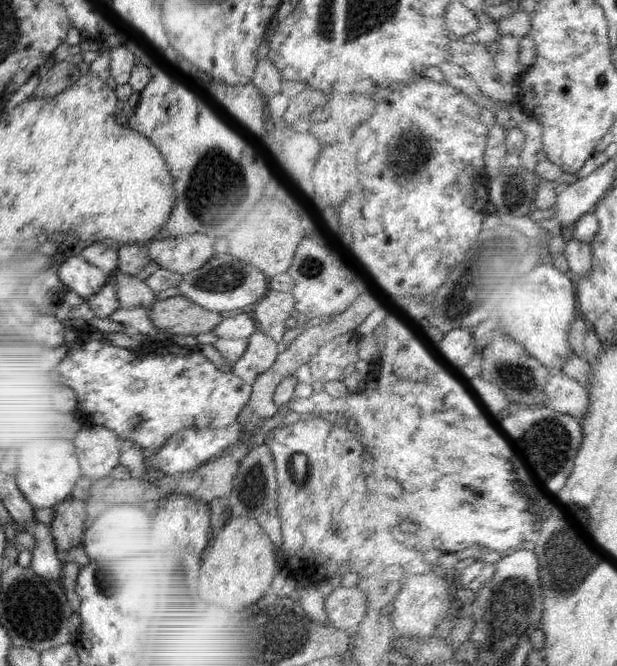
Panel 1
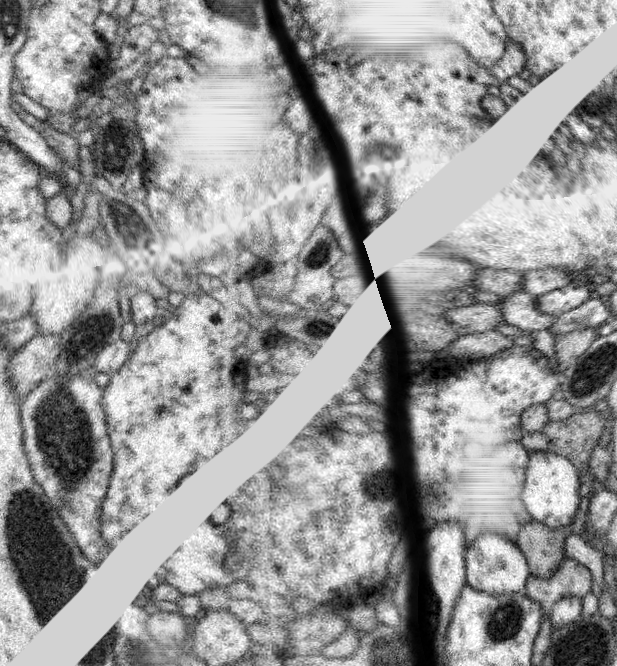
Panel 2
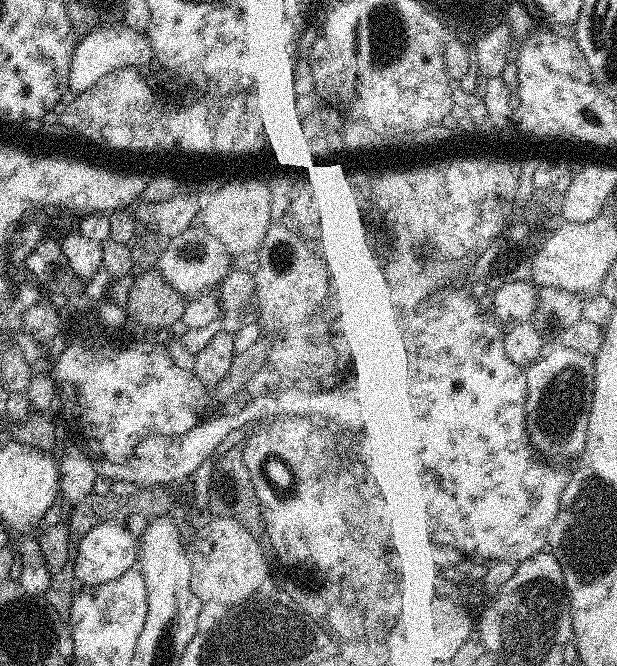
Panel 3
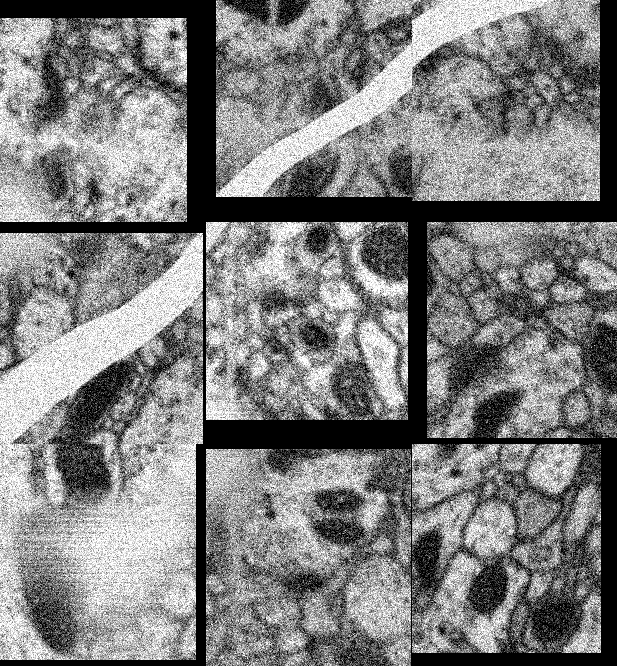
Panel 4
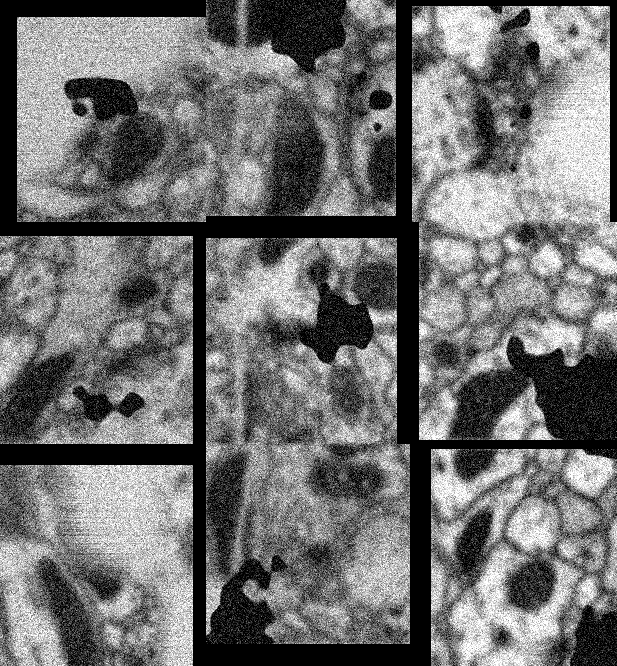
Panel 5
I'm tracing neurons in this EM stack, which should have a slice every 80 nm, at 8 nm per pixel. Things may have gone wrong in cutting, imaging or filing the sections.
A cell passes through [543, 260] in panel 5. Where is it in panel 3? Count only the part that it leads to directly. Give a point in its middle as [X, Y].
[84, 256]

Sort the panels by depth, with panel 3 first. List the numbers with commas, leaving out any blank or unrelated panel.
3, 1, 2, 4, 5

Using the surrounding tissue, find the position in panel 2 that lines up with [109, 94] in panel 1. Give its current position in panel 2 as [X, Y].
[587, 160]

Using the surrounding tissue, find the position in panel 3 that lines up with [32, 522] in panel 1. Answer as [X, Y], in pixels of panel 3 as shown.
[20, 535]

